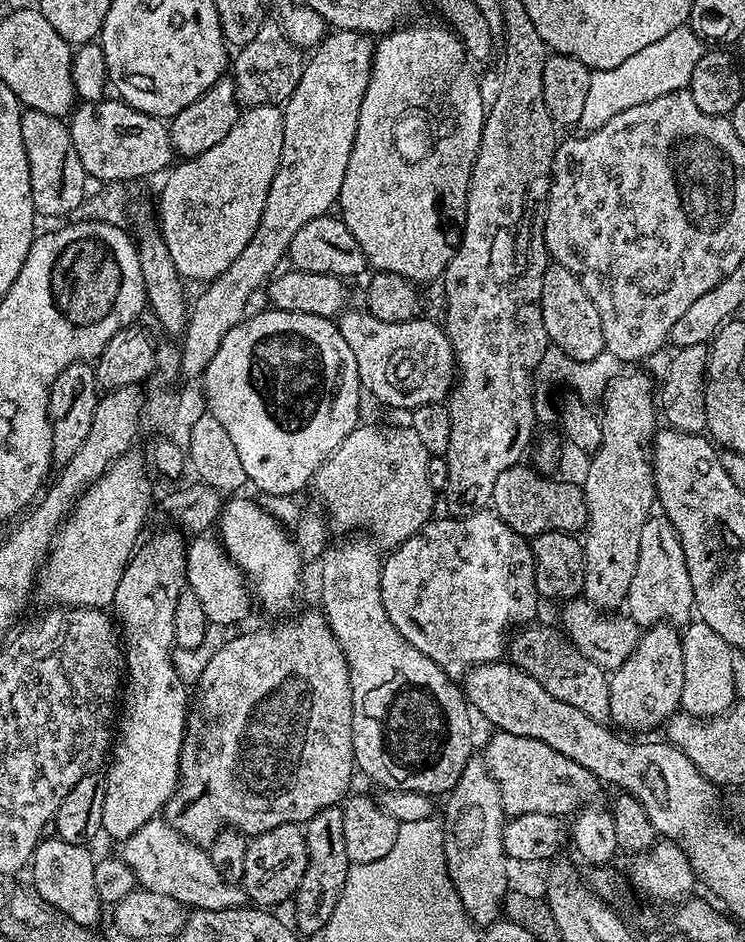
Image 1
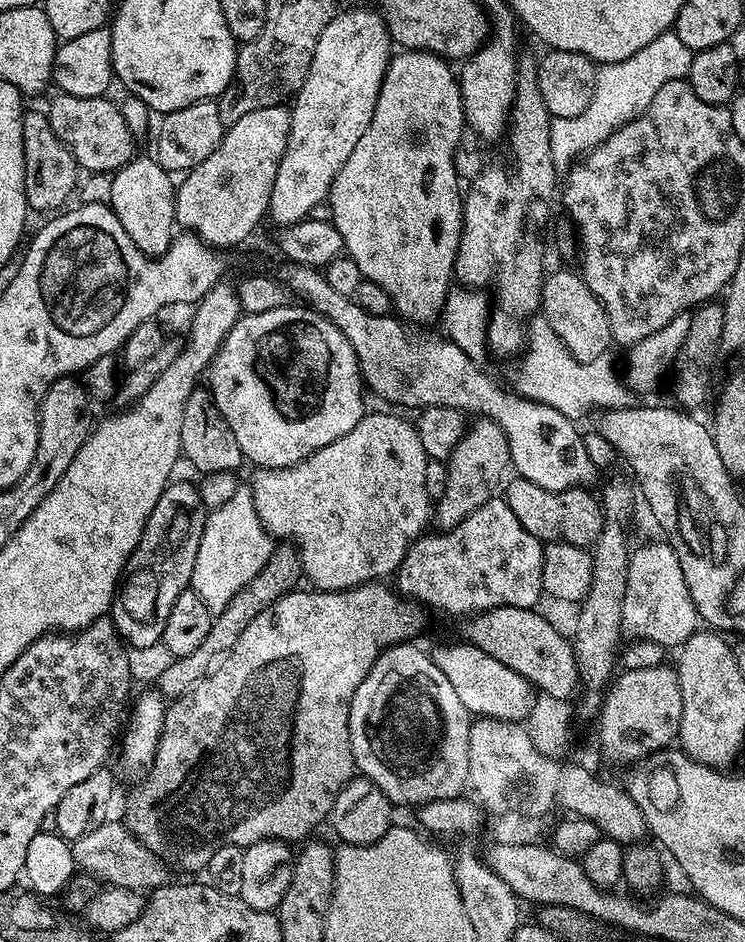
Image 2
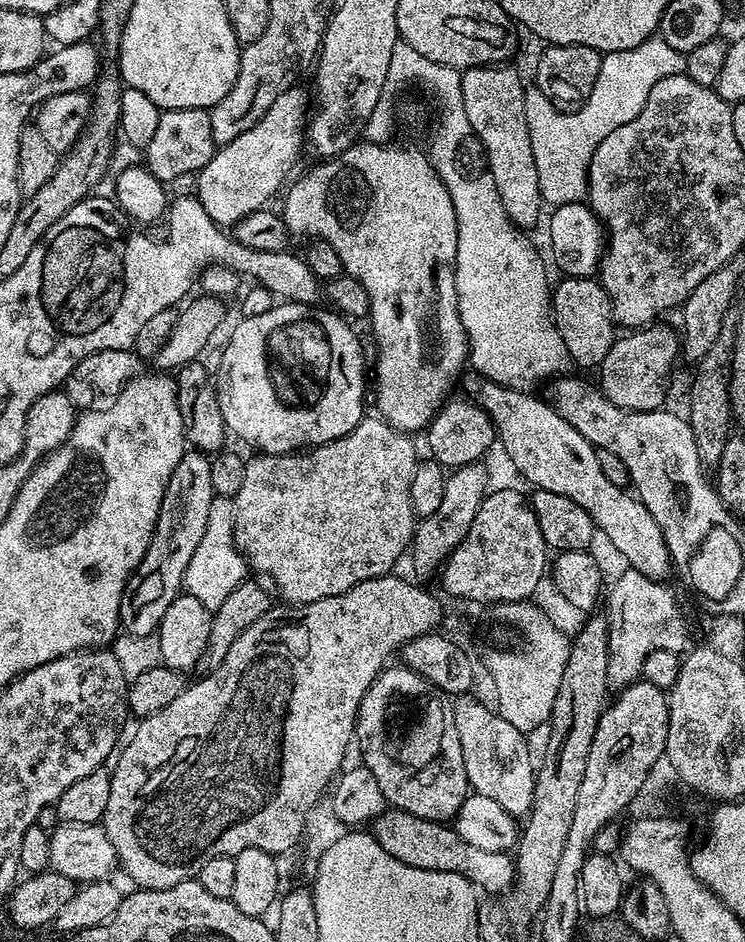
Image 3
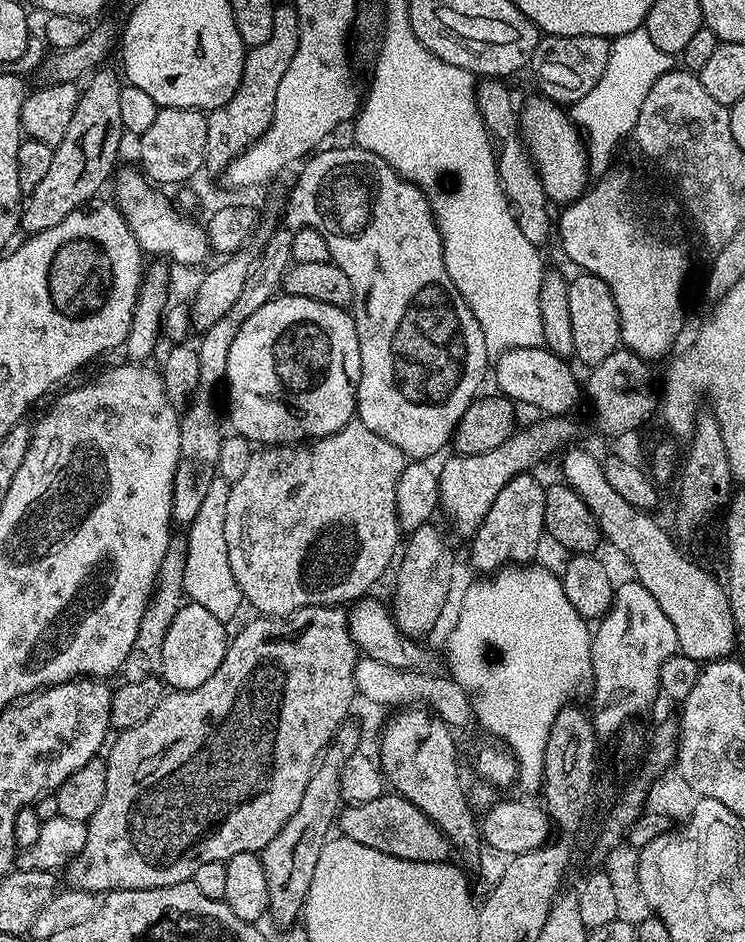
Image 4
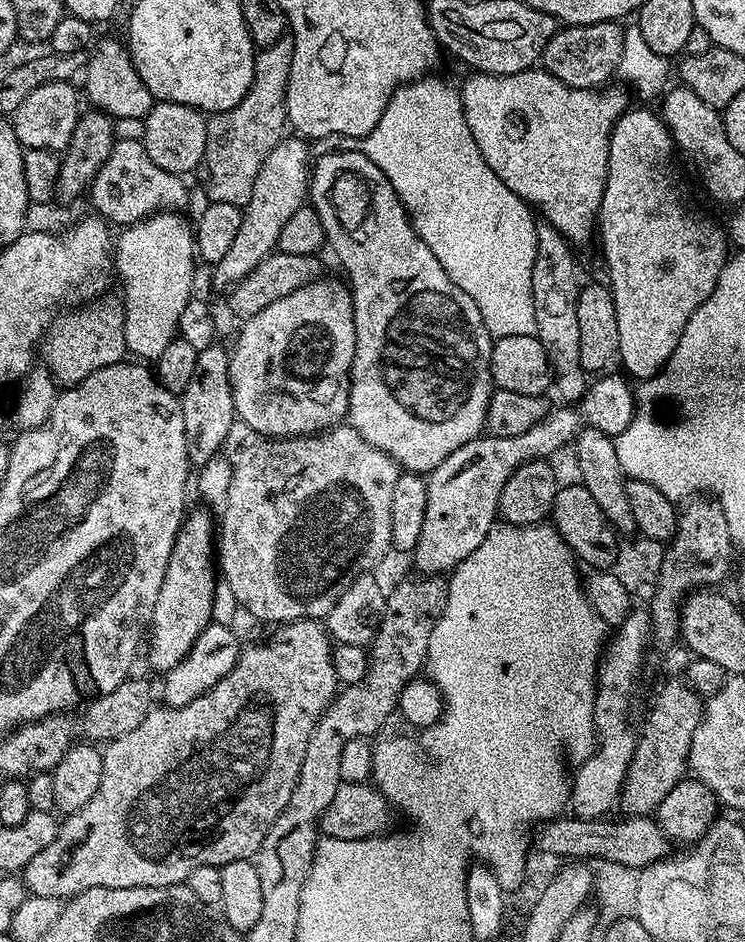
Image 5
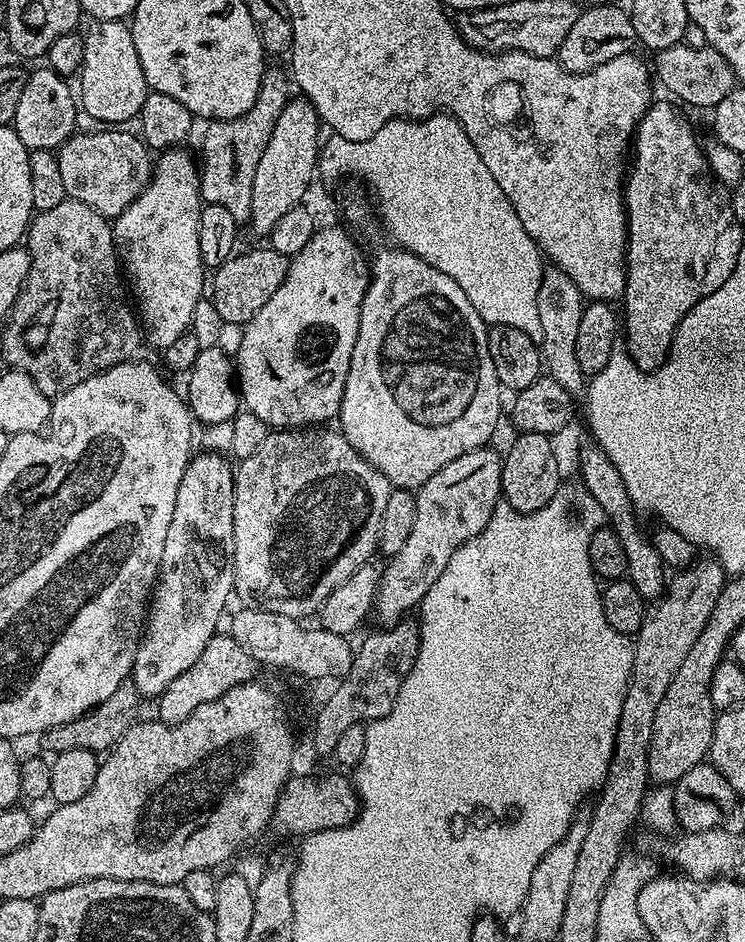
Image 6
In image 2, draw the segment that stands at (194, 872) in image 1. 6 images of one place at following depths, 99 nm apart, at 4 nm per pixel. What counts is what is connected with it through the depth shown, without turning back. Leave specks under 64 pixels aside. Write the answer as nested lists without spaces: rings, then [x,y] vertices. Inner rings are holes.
[[[109,822],[98,826],[98,830],[90,830],[90,834],[82,834],[82,838],[71,841],[71,846],[77,869],[96,877],[105,885],[151,890],[169,883],[169,865],[155,856],[149,848],[144,848],[142,842],[138,842],[136,835],[123,822]]]

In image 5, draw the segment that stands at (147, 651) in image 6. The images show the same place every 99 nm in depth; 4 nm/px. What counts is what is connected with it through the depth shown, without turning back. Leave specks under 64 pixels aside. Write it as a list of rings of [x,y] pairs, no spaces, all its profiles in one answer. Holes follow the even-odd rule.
[[[208,510],[203,512],[189,511],[185,515],[184,523],[181,524],[178,534],[176,535],[176,541],[172,547],[172,553],[170,554],[170,562],[166,566],[166,578],[162,582],[162,590],[158,590],[158,602],[154,602],[154,614],[152,615],[152,622],[150,625],[150,640],[152,636],[152,645],[148,648],[148,664],[153,668],[157,674],[163,674],[169,672],[174,666],[178,666],[178,662],[182,662],[182,658],[186,658],[186,654],[194,646],[194,642],[198,638],[198,634],[202,634],[202,630],[206,630],[206,626],[213,623],[212,619],[212,607],[214,606],[216,588],[218,585],[218,560],[217,560],[217,545],[214,543],[214,516],[213,513]]]

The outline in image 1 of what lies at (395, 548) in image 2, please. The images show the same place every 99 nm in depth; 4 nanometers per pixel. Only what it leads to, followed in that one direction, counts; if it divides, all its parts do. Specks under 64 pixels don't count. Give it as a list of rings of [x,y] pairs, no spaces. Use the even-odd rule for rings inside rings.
[[[361,423],[329,456],[318,466],[316,475],[312,477],[311,487],[316,488],[327,517],[327,525],[333,533],[352,534],[359,530],[370,534],[377,545],[391,550],[406,538],[433,519],[437,489],[430,486],[429,454],[426,446],[418,439],[418,434],[410,426],[404,428],[375,428],[372,424]]]

